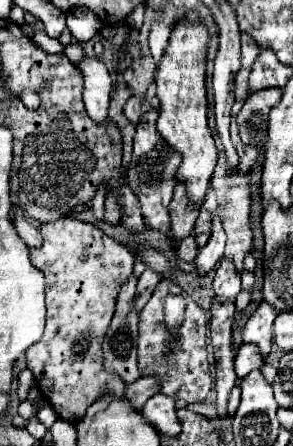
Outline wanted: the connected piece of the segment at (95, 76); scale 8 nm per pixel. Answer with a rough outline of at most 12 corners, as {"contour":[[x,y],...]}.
{"contour":[[99,58],[77,66],[83,102],[97,124],[107,120],[111,76]]}

